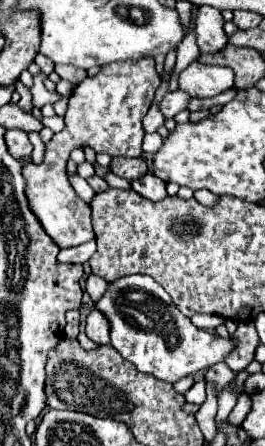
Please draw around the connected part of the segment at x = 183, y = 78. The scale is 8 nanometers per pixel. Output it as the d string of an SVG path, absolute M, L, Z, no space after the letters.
M194 61L178 75L178 85L190 97L214 97L234 87L234 75L228 67L202 65Z

